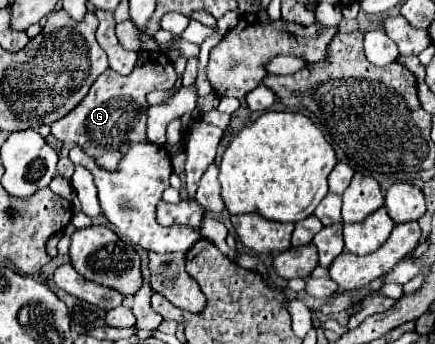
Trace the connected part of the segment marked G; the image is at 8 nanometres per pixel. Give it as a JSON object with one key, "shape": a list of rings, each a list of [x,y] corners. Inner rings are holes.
{"shape":[[[139,51],[137,65],[131,71],[131,75],[125,77],[111,69],[101,73],[99,79],[95,79],[95,83],[91,85],[87,97],[83,97],[83,101],[75,109],[71,109],[71,113],[67,113],[67,117],[61,117],[59,121],[55,121],[55,125],[51,125],[51,135],[61,143],[79,145],[87,155],[95,157],[101,167],[115,169],[119,165],[119,159],[127,151],[127,145],[131,145],[131,141],[145,139],[145,123],[147,123],[147,99],[145,97],[147,97],[147,93],[151,93],[155,89],[173,89],[175,81],[177,81],[177,77],[175,77],[175,69],[173,69],[169,55],[165,55],[161,51]]]}

